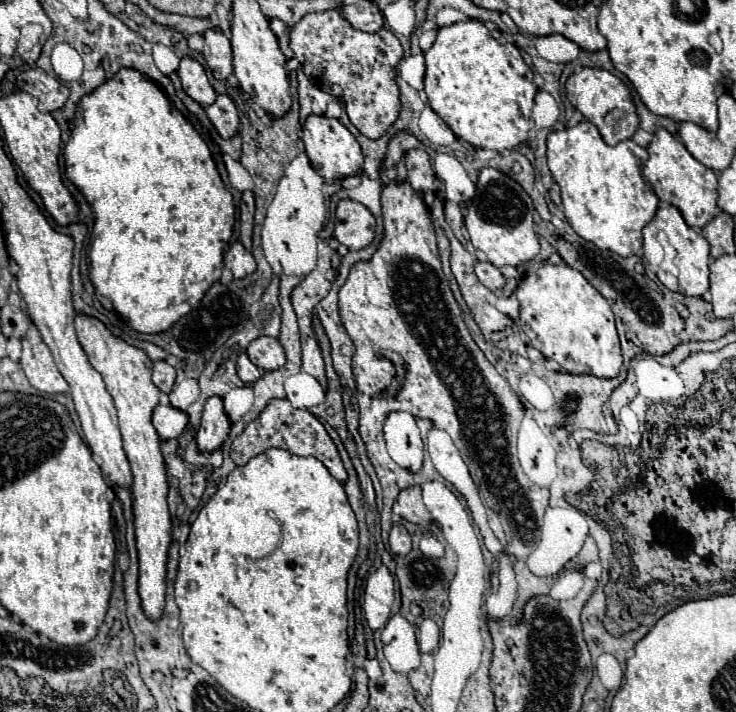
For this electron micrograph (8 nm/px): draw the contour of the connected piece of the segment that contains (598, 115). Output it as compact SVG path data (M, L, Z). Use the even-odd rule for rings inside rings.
M585 67L567 79L565 91L567 91L567 99L571 101L571 105L577 111L581 111L581 115L599 129L599 133L607 145L617 145L619 141L631 139L633 133L637 131L639 117L635 113L631 93L629 93L627 85L613 73L609 73L605 69ZM615 123L619 123L619 133L613 133Z

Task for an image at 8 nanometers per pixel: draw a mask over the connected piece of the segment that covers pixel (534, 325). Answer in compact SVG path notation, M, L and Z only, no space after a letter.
M543 265L533 275L519 281L515 289L515 297L521 305L521 327L525 335L531 339L531 345L539 349L547 359L553 359L561 365L561 371L571 375L595 375L595 377L617 377L621 369L621 347L615 329L615 317L609 303L603 295L589 285L589 281L569 265Z

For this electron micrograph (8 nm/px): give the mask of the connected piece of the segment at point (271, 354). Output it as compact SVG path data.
M259 337L247 347L249 359L263 371L275 371L285 365L285 351L275 337Z

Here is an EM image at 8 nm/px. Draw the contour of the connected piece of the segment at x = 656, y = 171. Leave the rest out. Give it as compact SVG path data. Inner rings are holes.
M659 129L647 147L649 159L642 164L645 181L653 187L663 205L673 205L681 211L689 227L705 227L717 213L717 175L709 167L701 165L681 141L677 141L667 129Z

